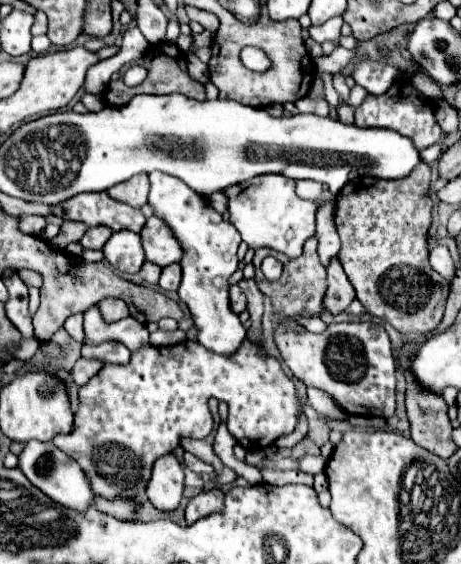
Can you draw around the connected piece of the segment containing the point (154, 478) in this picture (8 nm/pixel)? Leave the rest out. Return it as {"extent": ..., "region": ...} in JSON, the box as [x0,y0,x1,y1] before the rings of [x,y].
{"extent":[147,454,183,512],"region":[[[175,454],[161,456],[155,466],[147,486],[147,498],[157,510],[171,512],[179,506],[183,496],[183,466]]]}

